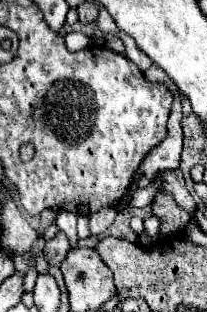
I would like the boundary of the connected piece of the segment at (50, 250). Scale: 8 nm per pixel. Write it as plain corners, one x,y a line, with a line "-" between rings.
58,231
54,235
54,239
46,241
46,245
44,245
44,257
50,265
60,265
64,261
64,257
68,255
68,251
70,251
70,241
64,231

